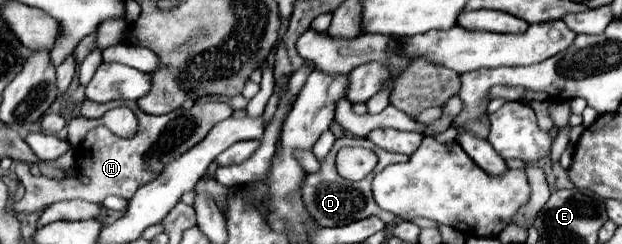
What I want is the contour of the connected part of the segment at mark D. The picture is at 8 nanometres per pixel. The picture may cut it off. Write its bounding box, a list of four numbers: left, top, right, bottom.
[301,136,409,226]

